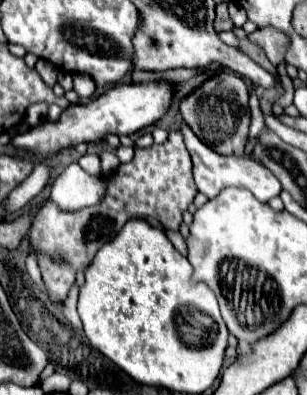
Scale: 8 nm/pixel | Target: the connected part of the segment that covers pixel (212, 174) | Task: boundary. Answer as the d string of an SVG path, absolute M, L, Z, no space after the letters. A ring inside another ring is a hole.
M187 124L181 126L181 132L183 132L183 138L185 138L185 144L187 144L187 150L193 158L193 174L195 174L195 184L199 188L199 192L203 192L207 198L215 198L223 188L227 186L235 186L235 188L245 188L249 190L259 202L269 202L271 198L279 196L281 192L281 184L279 180L261 164L257 164L255 160L249 160L249 158L241 158L241 156L223 156L223 154L217 154L213 152L209 146L205 146L193 132Z

